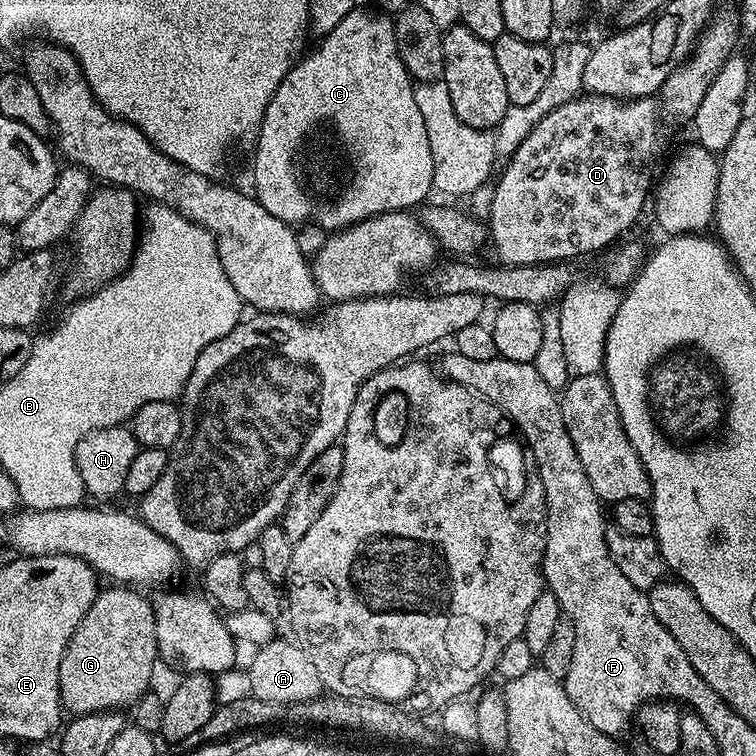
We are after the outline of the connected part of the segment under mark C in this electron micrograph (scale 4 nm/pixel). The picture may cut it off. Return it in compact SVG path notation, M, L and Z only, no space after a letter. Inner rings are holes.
M357 10L346 14L346 18L342 18L342 22L334 26L334 30L330 30L330 34L319 41L320 45L305 60L297 59L289 67L287 76L282 78L278 90L274 90L264 116L260 119L260 127L255 133L256 153L252 156L252 184L256 187L254 195L263 208L286 225L303 226L314 222L325 233L331 234L371 216L382 215L384 212L412 210L415 204L423 205L428 191L430 193L433 191L434 161L430 152L430 143L426 136L425 123L418 110L418 103L415 102L414 81L408 75L398 54L396 25L391 15L381 14L376 10L371 11ZM312 192L318 199L324 200L324 204L312 204Z

